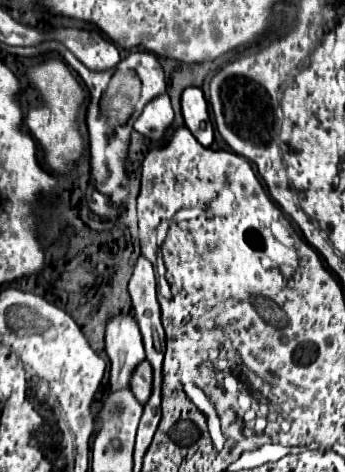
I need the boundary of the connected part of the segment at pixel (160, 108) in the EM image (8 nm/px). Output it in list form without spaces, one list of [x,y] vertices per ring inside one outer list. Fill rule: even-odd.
[[[163,93],[145,105],[143,113],[133,123],[133,127],[137,133],[149,137],[151,141],[161,141],[167,129],[171,127],[171,123],[173,123],[171,101],[169,101],[169,95]]]

